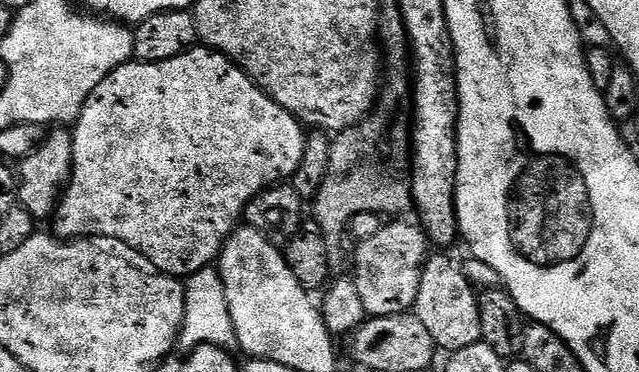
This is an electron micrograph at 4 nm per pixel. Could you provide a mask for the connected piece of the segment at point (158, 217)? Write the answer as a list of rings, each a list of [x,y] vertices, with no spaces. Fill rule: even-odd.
[[[195,46],[190,51],[159,64],[121,64],[115,72],[108,74],[108,78],[104,78],[104,82],[100,82],[100,86],[96,86],[96,90],[92,90],[92,94],[88,94],[88,102],[84,102],[80,110],[72,128],[72,135],[74,169],[70,172],[69,185],[52,217],[55,228],[53,231],[66,242],[83,238],[119,240],[120,243],[135,248],[150,263],[147,265],[151,269],[157,270],[161,275],[175,278],[196,274],[217,261],[223,246],[226,245],[226,239],[234,233],[245,217],[248,202],[252,202],[252,198],[256,198],[266,188],[273,188],[275,184],[281,184],[294,177],[304,158],[307,138],[303,125],[292,113],[281,108],[271,96],[261,92],[233,60],[205,46]]]

